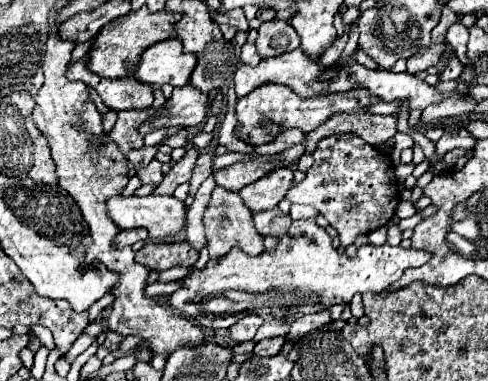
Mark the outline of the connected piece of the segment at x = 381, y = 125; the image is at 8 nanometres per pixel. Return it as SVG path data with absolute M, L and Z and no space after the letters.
M334 114L324 126L318 126L316 130L306 134L306 154L312 154L316 150L316 144L320 138L342 134L342 132L354 132L360 138L364 138L372 146L382 146L394 138L398 132L396 128L396 116L376 116L376 114Z

